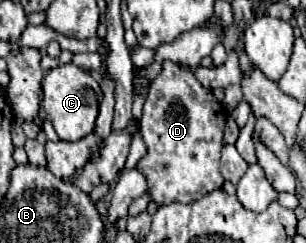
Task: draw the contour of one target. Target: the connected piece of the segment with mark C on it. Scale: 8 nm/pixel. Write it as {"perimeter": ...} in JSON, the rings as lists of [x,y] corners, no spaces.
{"perimeter":[[[75,64],[57,66],[49,70],[47,76],[43,78],[43,102],[41,104],[61,140],[75,142],[93,132],[95,118],[99,114],[99,102],[97,102],[97,94],[93,86],[97,86],[97,82],[91,78],[91,74],[81,70]]]}

